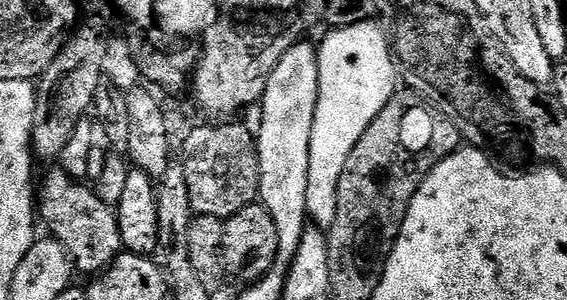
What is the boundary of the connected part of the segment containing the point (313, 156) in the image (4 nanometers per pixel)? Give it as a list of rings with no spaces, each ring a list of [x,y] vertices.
[[[360,19],[353,26],[336,28],[328,31],[326,34],[328,36],[323,41],[318,41],[317,44],[319,56],[319,97],[317,98],[317,108],[313,114],[313,134],[309,138],[309,190],[305,194],[310,223],[320,230],[330,230],[335,225],[335,219],[337,218],[337,182],[341,182],[341,170],[345,170],[345,162],[349,162],[349,154],[353,154],[353,146],[357,146],[357,142],[361,142],[361,134],[365,134],[365,130],[369,130],[373,118],[377,118],[377,114],[381,114],[381,110],[385,110],[387,103],[396,95],[395,80],[397,84],[397,72],[395,76],[395,68],[397,69],[396,61],[392,57],[390,48],[387,47],[387,40],[383,36],[383,31],[370,19]]]

